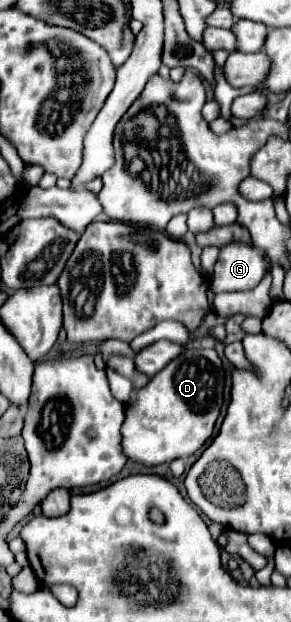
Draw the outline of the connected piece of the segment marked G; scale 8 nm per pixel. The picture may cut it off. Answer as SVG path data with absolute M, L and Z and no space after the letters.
M227 244L219 252L211 292L237 292L253 290L265 276L267 262L261 250L247 244Z

